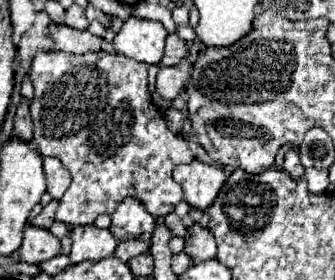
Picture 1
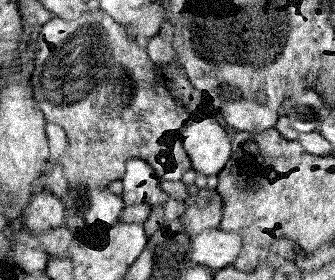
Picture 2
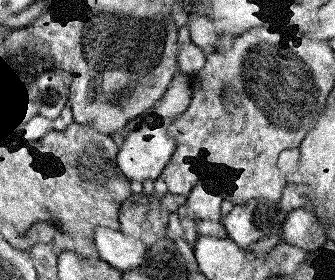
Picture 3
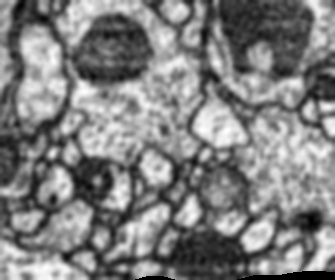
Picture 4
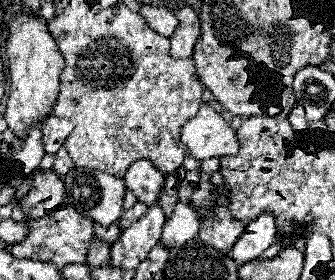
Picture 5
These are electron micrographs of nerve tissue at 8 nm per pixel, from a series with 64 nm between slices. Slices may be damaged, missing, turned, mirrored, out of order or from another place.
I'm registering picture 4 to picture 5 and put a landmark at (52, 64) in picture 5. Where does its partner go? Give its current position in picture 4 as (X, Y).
(61, 53)

